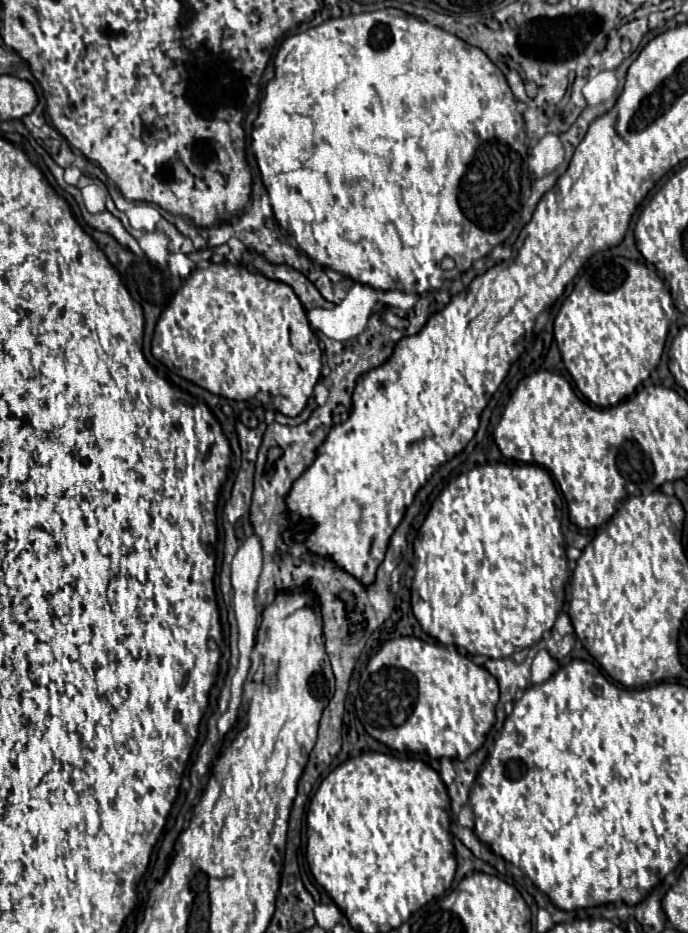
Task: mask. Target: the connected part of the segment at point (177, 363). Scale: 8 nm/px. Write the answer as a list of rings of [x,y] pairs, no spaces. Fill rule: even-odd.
[[[211,263],[205,269],[195,267],[191,271],[157,321],[153,355],[179,377],[227,399],[260,406],[255,399],[257,391],[269,393],[269,407],[287,417],[295,417],[303,411],[321,377],[319,341],[307,323],[305,309],[295,291],[287,283],[267,279],[263,273],[229,263]]]

